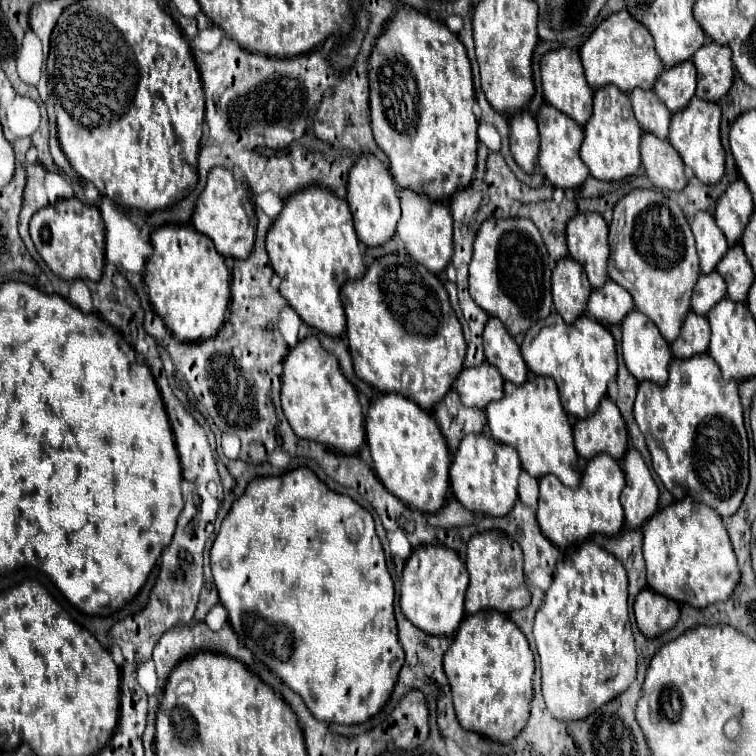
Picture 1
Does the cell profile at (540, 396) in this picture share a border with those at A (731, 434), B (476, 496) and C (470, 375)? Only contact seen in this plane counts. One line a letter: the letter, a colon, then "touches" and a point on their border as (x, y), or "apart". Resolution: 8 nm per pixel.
A: apart
B: touches (514, 449)
C: touches (499, 399)

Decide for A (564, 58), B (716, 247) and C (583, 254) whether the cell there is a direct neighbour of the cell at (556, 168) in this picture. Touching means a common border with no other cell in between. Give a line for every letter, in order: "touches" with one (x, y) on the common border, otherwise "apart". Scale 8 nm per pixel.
A: touches (564, 113)
B: apart
C: apart

